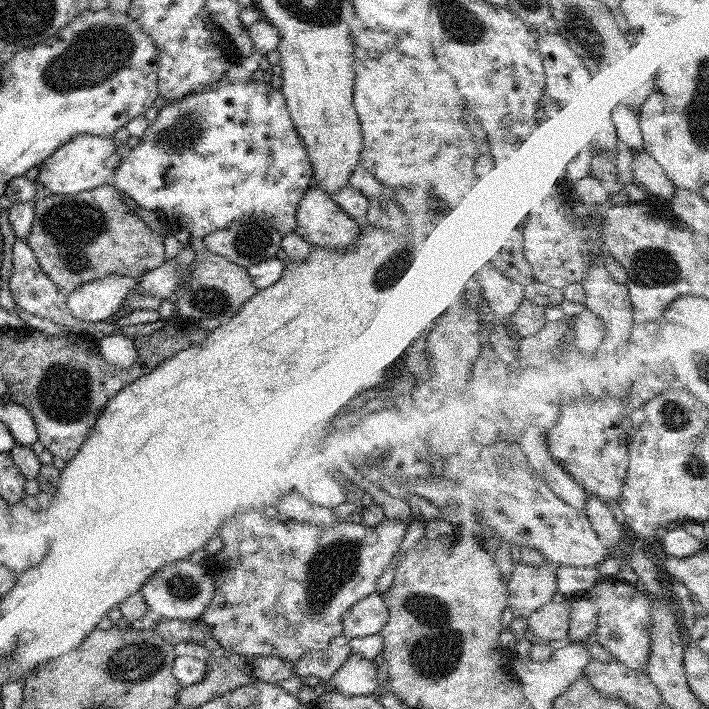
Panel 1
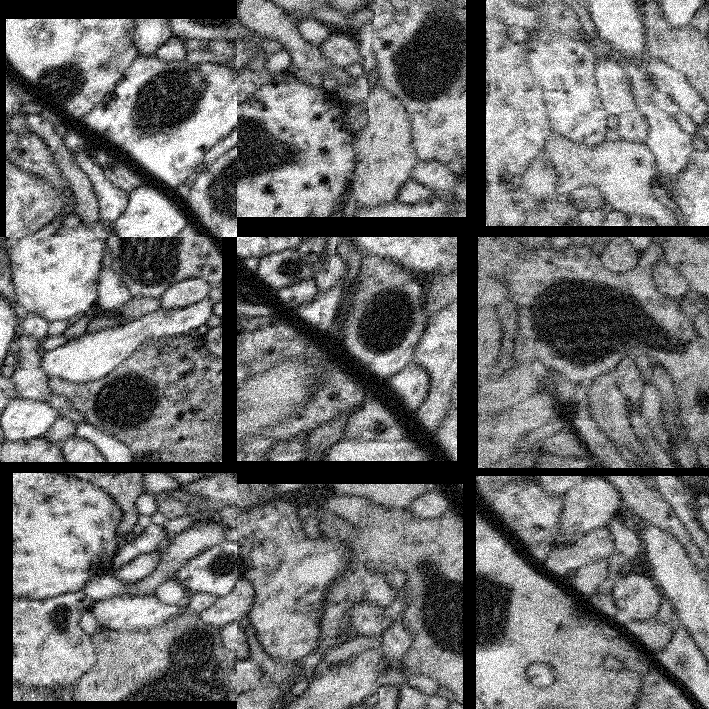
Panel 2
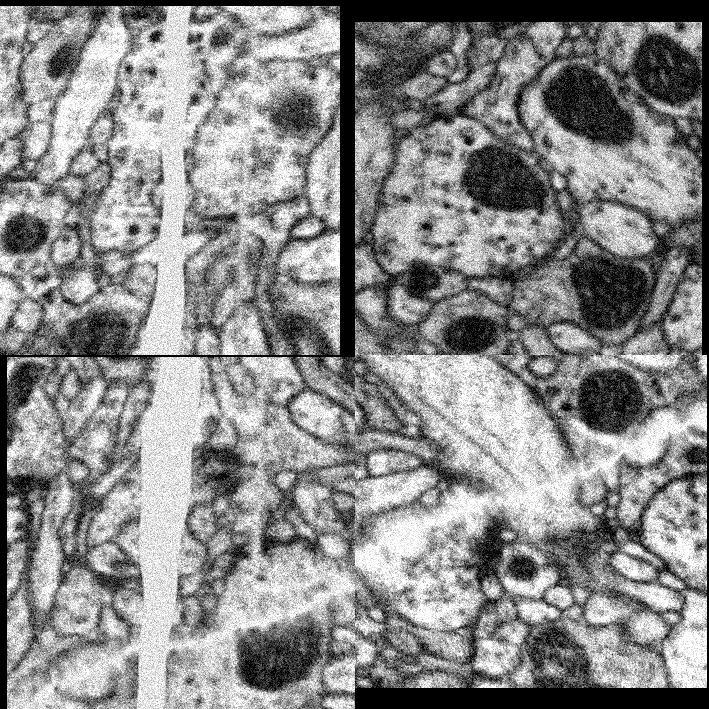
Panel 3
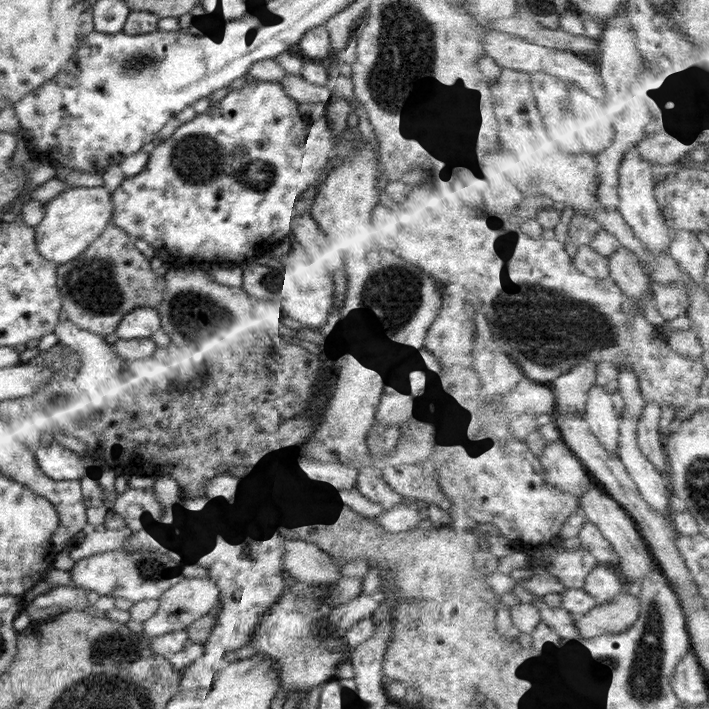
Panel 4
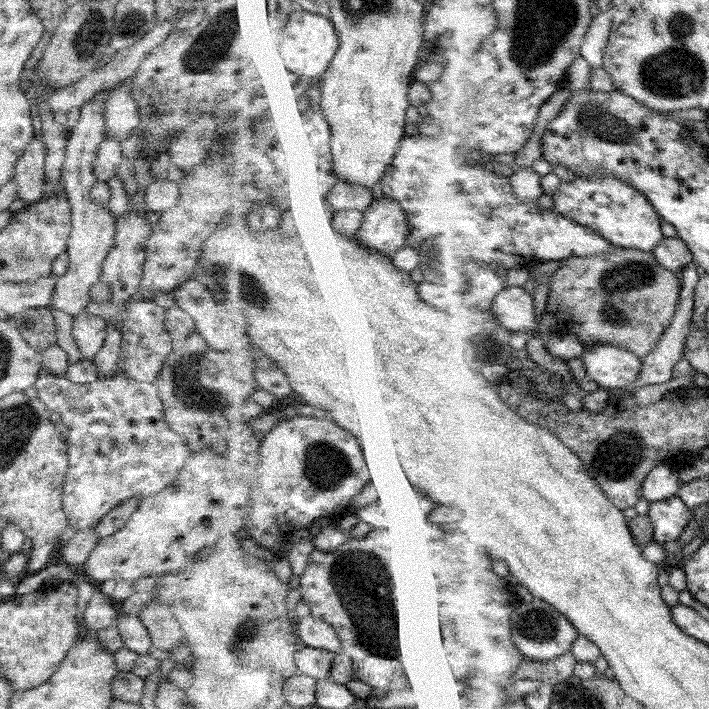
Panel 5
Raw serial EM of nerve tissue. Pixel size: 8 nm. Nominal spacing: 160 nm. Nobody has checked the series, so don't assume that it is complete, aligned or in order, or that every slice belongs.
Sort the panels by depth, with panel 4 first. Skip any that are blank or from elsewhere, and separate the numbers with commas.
4, 2, 3, 1, 5

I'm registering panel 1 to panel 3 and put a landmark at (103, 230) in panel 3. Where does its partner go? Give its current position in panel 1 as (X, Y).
(572, 256)

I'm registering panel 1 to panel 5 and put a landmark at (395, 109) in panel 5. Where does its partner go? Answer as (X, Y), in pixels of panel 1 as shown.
(283, 65)

